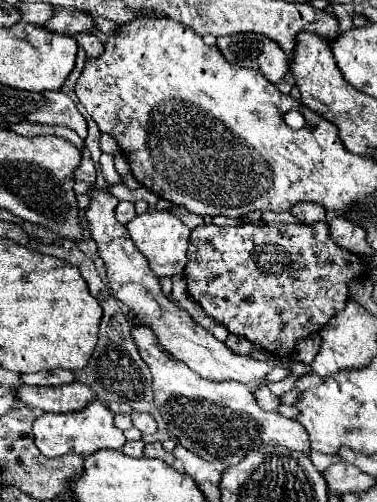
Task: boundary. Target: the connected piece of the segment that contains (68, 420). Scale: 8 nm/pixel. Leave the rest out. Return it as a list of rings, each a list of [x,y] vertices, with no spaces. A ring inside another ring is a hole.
[[[98,400],[90,402],[84,410],[80,412],[72,412],[72,414],[42,414],[40,418],[36,418],[34,422],[34,440],[36,446],[40,448],[40,452],[46,458],[58,458],[64,456],[68,452],[74,452],[78,456],[90,456],[92,452],[104,450],[104,448],[112,448],[112,450],[120,450],[126,442],[122,430],[116,428],[114,424],[114,414]]]

